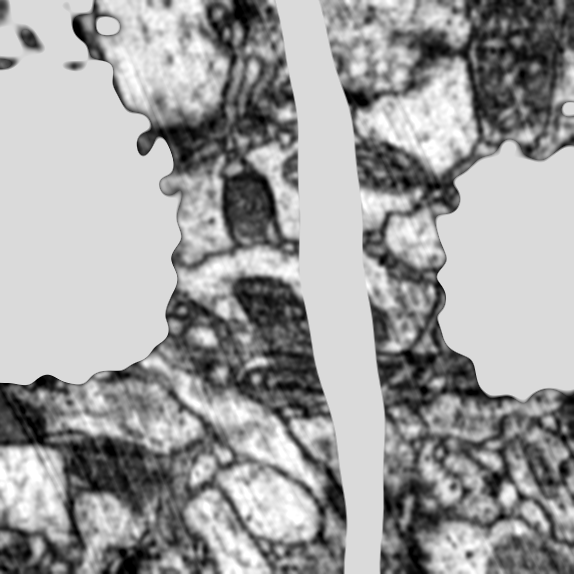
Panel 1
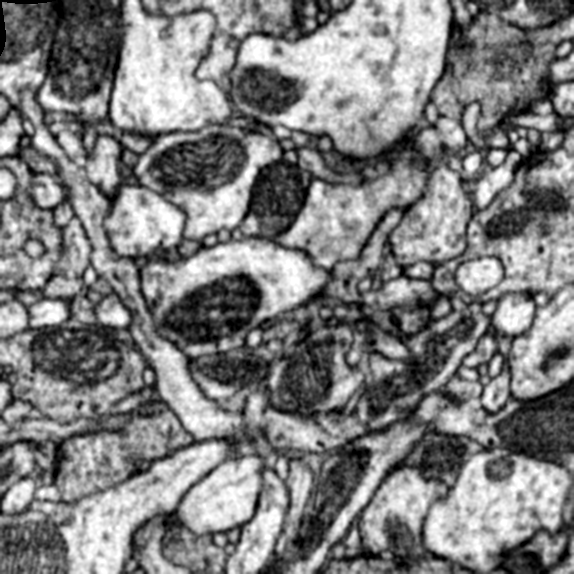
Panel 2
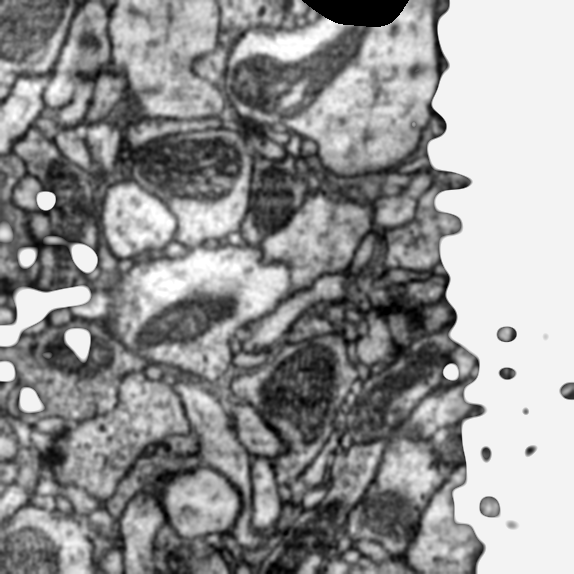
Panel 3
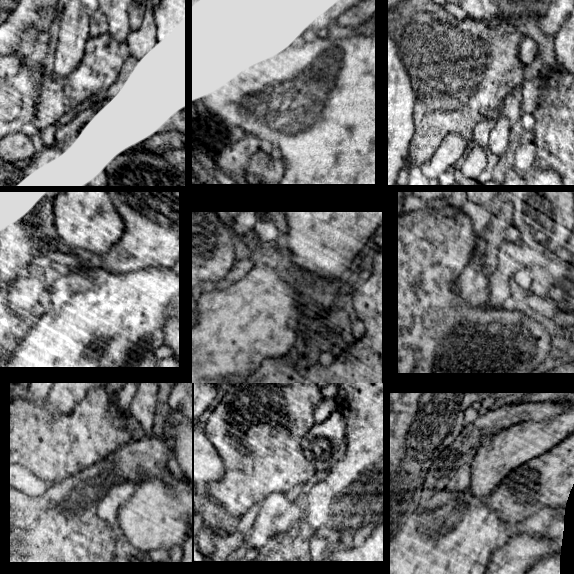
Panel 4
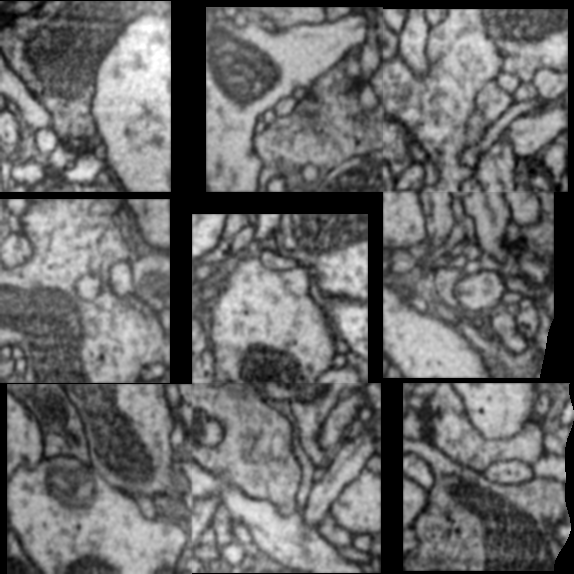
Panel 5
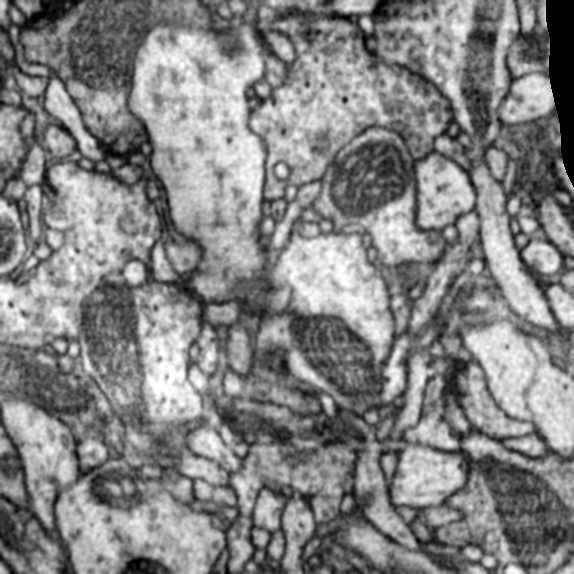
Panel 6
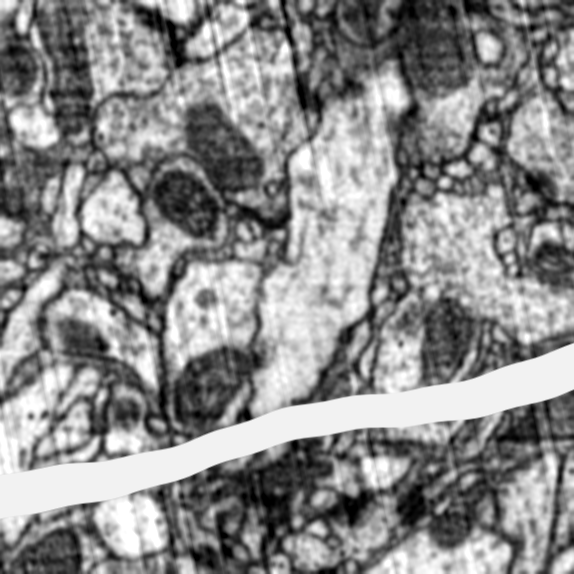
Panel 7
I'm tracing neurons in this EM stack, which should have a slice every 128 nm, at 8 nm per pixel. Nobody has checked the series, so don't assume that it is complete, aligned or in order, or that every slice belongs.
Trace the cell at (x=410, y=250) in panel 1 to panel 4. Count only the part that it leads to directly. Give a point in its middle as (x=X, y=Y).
(x=85, y=218)

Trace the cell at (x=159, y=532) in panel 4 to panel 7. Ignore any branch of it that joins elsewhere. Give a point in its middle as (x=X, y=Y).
(x=134, y=526)

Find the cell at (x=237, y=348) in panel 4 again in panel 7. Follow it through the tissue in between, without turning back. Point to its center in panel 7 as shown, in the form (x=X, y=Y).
(x=210, y=317)

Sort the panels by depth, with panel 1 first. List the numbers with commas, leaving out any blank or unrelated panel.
1, 2, 3, 4, 5, 6, 7

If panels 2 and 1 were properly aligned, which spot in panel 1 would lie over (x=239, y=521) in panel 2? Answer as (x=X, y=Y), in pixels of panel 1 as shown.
(x=266, y=536)

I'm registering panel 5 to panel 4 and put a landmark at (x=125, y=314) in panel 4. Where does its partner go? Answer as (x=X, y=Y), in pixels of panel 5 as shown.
(x=355, y=333)

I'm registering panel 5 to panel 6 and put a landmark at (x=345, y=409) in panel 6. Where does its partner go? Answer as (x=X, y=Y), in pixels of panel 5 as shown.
(x=306, y=430)

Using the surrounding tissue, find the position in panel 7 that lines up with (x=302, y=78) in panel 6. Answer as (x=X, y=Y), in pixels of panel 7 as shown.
(x=249, y=92)

